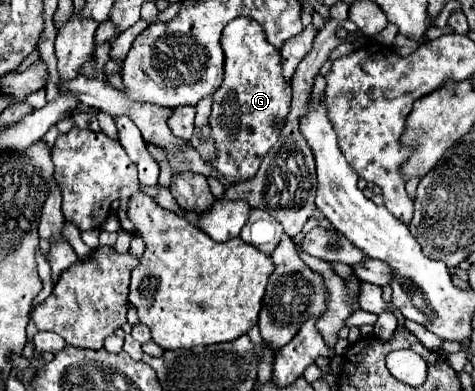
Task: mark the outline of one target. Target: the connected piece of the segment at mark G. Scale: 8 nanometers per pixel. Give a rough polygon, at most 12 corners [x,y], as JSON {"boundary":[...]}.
{"boundary":[[256,20],[222,32],[208,164],[254,178],[290,112],[280,52]]}

